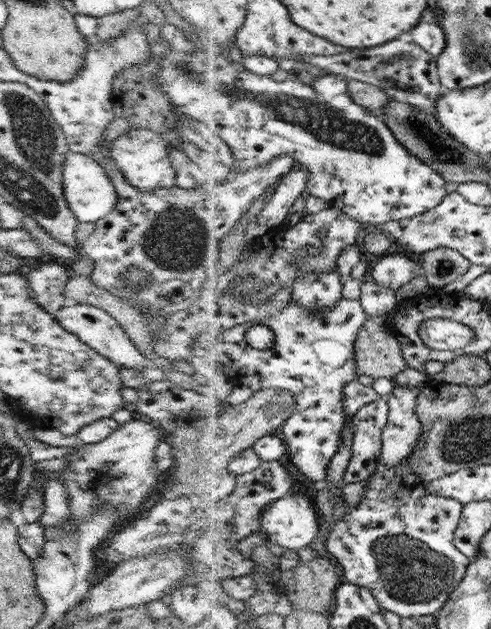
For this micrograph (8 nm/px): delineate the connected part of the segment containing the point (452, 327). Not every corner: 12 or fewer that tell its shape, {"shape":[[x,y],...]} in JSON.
{"shape":[[429,319],[419,332],[429,346],[461,351],[475,340],[471,327]]}

